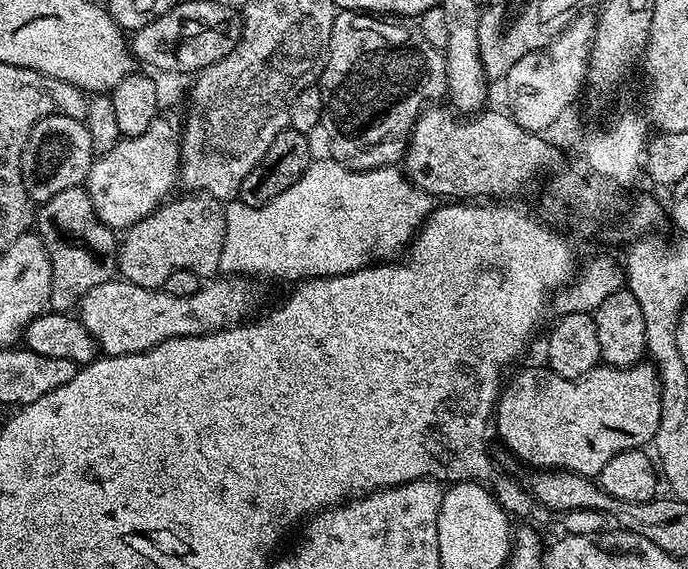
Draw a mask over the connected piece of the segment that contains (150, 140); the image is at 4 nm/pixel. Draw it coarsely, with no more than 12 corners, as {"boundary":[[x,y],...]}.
{"boundary":[[158,118],[93,159],[86,191],[127,230],[176,184],[181,141]]}

